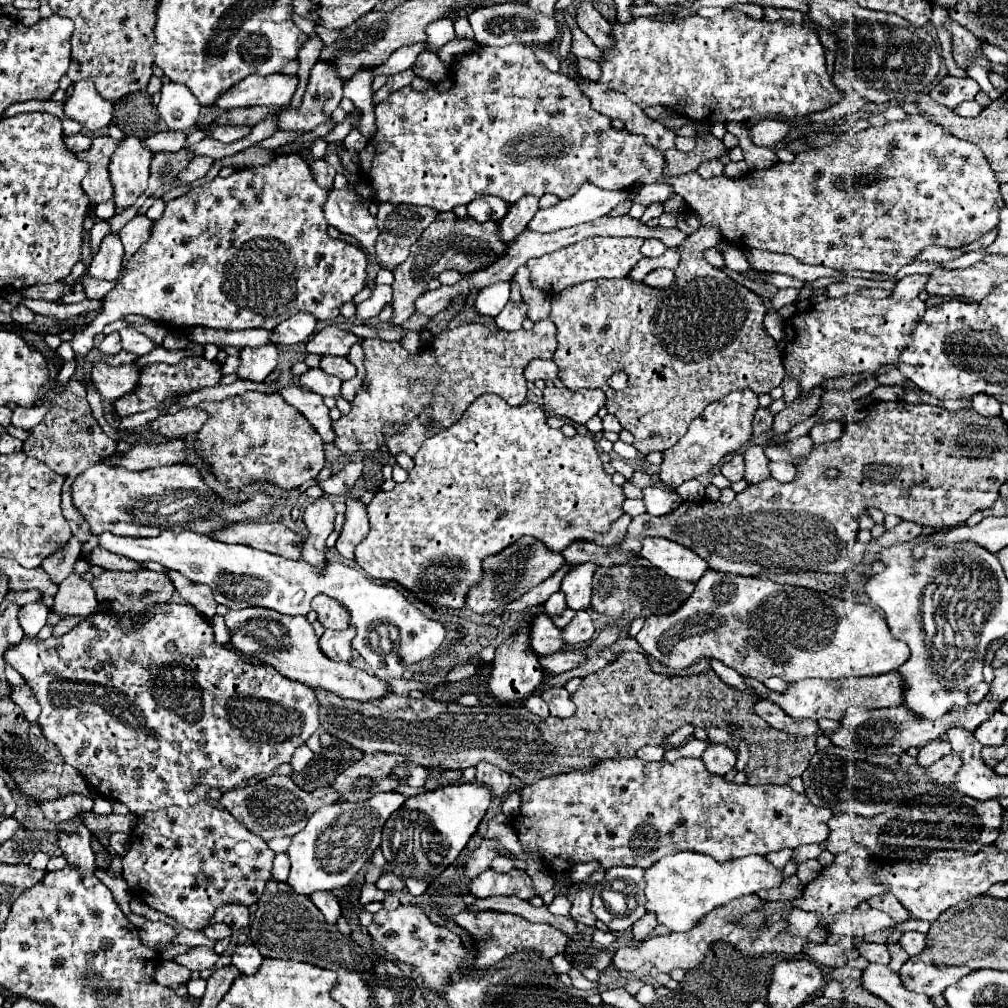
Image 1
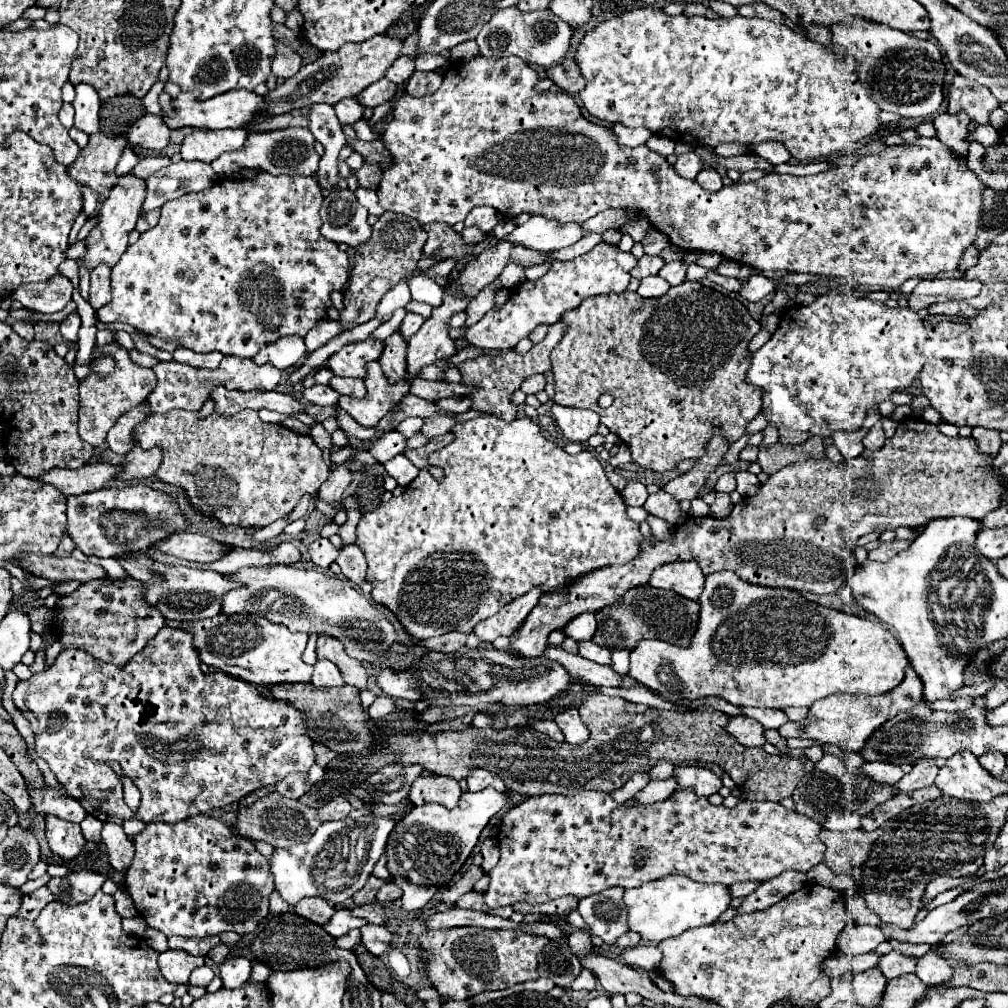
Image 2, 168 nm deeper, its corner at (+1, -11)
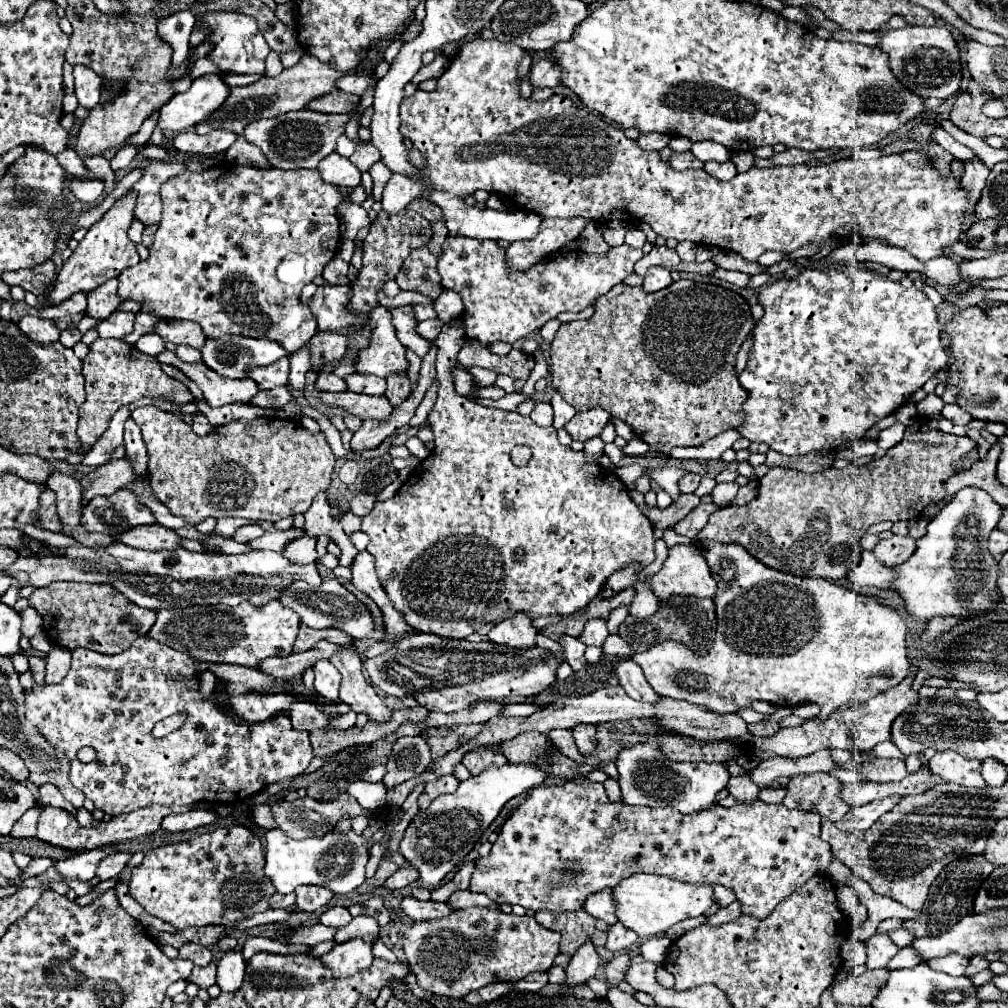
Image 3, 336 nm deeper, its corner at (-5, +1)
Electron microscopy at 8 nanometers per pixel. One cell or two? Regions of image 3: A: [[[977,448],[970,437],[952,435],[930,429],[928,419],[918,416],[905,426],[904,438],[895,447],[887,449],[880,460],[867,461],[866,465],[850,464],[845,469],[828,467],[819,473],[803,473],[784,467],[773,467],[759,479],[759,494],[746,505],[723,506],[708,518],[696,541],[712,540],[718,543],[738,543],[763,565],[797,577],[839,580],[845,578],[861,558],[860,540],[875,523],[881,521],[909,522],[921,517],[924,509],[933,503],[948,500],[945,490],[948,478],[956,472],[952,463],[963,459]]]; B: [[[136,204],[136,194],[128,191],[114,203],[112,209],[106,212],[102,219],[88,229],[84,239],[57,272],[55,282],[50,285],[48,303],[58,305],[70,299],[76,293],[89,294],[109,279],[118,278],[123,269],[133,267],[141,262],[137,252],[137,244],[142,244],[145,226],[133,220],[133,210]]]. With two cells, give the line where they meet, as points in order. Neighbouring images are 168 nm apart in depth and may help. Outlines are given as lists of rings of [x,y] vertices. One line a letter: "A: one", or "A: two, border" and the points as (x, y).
A: one
B: two, border (132, 219), (126, 234), (136, 244)

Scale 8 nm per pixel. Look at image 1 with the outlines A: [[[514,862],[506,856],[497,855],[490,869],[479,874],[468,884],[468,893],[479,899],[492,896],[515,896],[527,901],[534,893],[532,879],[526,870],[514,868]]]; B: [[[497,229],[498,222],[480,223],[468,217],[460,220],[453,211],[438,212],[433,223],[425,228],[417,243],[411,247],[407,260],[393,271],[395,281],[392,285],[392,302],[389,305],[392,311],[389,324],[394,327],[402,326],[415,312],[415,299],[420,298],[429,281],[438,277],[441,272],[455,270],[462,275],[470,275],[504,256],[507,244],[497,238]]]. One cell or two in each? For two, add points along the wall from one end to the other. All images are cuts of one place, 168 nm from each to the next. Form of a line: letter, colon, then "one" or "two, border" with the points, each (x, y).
A: two, border (514, 868), (505, 872), (489, 869)
B: one

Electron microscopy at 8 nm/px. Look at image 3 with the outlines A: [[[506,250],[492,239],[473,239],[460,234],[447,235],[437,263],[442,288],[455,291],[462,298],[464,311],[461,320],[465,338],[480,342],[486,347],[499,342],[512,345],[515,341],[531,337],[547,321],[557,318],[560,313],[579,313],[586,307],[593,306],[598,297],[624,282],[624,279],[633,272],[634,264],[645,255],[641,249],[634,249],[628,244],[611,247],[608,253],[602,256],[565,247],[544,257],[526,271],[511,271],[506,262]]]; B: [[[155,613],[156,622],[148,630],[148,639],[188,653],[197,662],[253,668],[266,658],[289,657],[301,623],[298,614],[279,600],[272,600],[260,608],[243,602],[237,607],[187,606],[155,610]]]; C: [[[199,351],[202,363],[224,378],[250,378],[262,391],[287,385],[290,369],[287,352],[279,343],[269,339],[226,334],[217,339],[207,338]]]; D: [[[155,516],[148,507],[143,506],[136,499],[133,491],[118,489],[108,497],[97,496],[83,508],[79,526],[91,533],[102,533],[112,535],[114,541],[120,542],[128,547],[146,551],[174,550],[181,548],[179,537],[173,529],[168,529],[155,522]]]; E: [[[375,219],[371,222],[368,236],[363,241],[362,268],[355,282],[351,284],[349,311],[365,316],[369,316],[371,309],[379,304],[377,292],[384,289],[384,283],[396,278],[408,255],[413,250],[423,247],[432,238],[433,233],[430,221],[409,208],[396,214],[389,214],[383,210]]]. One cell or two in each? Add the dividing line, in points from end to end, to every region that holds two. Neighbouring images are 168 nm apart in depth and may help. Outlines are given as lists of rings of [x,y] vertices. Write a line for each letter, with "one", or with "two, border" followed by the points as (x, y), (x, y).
A: one
B: one
C: two, border (287, 357), (281, 357), (267, 365), (252, 368), (248, 372), (249, 377)
D: two, border (155, 522), (147, 525), (133, 526), (113, 536)
E: one

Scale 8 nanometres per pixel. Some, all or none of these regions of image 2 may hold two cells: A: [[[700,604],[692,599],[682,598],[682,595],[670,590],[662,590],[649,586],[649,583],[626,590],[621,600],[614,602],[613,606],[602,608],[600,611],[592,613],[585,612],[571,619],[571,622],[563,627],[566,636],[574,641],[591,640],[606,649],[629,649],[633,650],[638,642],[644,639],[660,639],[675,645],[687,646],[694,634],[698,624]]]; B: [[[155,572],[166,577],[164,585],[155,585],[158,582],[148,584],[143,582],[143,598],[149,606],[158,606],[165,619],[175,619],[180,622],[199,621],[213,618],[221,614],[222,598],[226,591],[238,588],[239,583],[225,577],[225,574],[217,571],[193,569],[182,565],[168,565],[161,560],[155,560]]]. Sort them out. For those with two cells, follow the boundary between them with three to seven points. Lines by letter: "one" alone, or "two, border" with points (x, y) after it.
A: two, border (595, 613), (596, 627), (591, 640)
B: one

